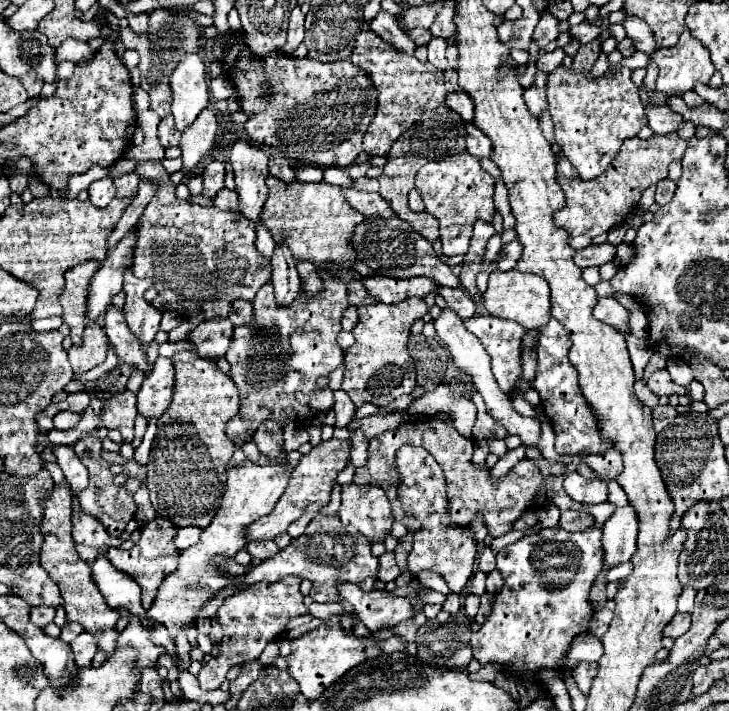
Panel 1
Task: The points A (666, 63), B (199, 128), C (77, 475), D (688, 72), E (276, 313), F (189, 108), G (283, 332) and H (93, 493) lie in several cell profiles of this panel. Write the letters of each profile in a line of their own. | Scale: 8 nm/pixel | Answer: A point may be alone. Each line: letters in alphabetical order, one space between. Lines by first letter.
A D
B
C
E G
F
H

